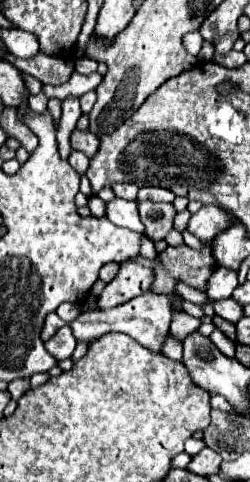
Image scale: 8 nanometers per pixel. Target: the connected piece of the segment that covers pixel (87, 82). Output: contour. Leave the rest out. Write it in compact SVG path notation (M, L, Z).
M73 72L69 82L61 84L61 86L43 86L43 92L47 94L47 98L59 98L59 100L63 100L67 96L77 96L79 98L81 94L85 94L89 90L95 90L101 80L103 80L103 76L97 74L97 72L91 74L91 76L81 76L81 74Z

